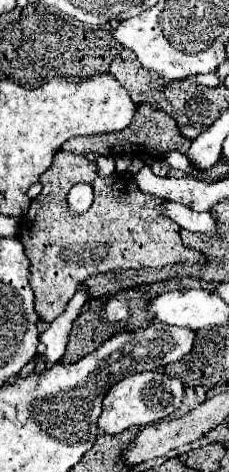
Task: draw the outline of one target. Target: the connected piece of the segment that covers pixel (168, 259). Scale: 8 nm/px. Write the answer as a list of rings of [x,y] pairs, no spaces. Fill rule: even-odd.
[[[58,151],[50,169],[40,175],[42,191],[32,199],[28,213],[20,219],[20,241],[30,259],[30,287],[36,295],[36,313],[42,321],[52,323],[60,313],[64,313],[68,301],[74,297],[78,285],[96,273],[120,273],[126,269],[146,269],[146,267],[166,267],[172,263],[200,263],[202,257],[194,249],[186,249],[180,241],[180,225],[168,215],[156,209],[156,201],[166,201],[156,195],[142,193],[132,173],[116,173],[98,177],[96,163],[86,161],[82,155],[68,151]],[[76,183],[90,183],[94,189],[94,203],[86,213],[72,213],[68,209],[68,191]]]

